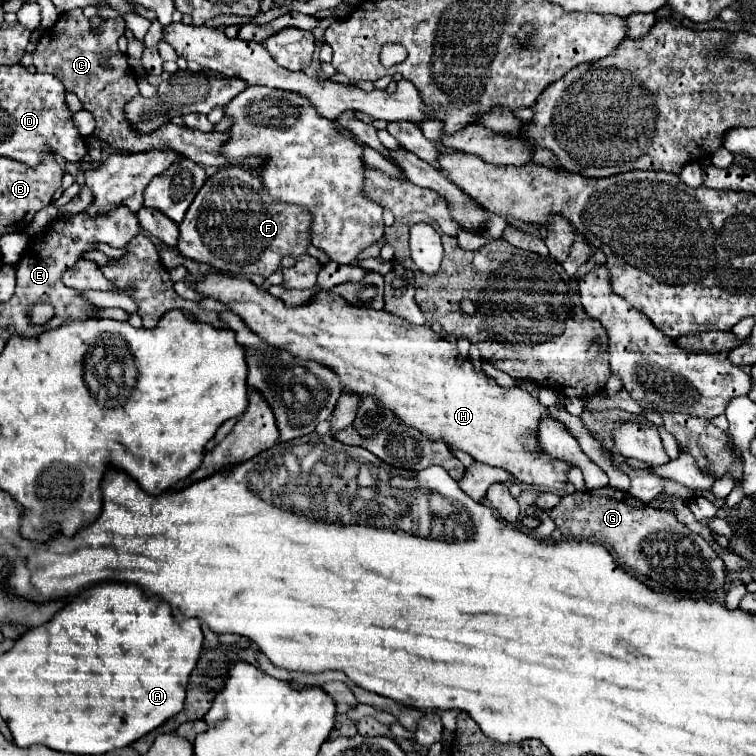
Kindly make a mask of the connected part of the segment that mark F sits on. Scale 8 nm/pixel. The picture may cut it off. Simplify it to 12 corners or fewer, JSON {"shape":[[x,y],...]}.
{"shape":[[223,167],[195,195],[181,255],[219,271],[283,269],[311,289],[311,213]]}

